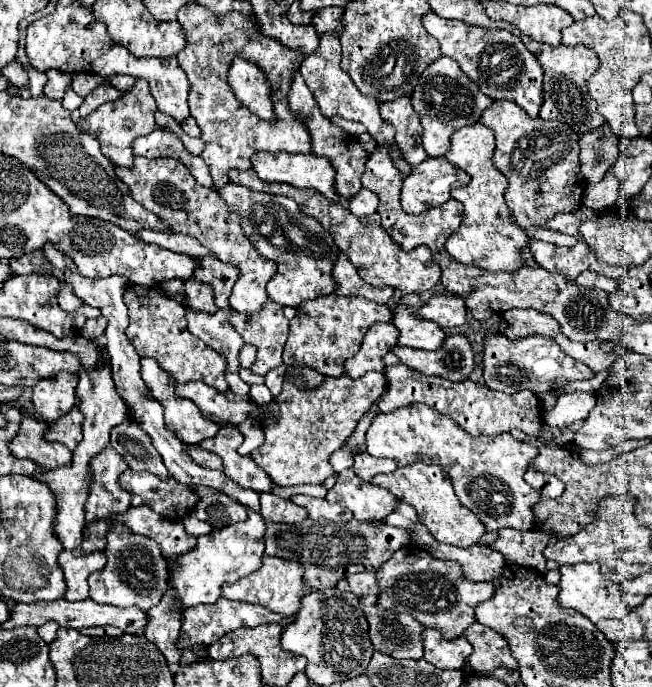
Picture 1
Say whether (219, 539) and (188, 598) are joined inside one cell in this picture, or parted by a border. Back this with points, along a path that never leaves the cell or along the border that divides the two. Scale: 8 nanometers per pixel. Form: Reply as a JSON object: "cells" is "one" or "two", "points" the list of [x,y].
{"cells":"one","points":[[198,584]]}

